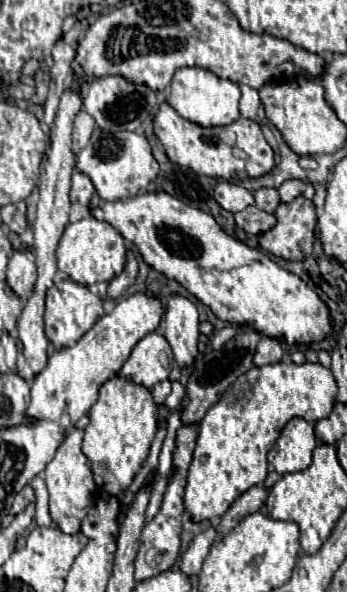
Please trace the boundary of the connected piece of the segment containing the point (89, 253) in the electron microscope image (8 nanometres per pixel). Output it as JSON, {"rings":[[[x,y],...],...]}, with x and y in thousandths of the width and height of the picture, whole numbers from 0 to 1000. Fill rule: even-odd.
{"rings":[[[248,367],[190,380],[184,397],[173,400],[161,421],[161,438],[167,438],[167,454],[196,461],[231,481],[265,485],[277,475],[323,475],[323,468],[352,461],[363,444],[357,400],[317,377]]]}

